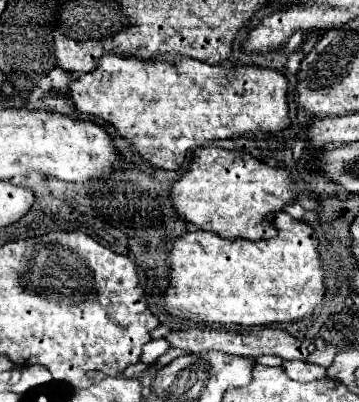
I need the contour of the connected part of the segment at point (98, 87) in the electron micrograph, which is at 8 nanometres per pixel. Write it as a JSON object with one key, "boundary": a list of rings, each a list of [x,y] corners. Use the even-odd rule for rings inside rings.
{"boundary":[[[104,55],[100,59],[98,69],[82,75],[70,85],[70,97],[78,111],[92,113],[108,121],[116,127],[116,131],[126,137],[134,151],[142,157],[150,159],[154,167],[176,171],[186,165],[190,153],[198,147],[204,147],[214,139],[230,139],[236,135],[276,135],[290,127],[288,115],[288,77],[270,67],[258,65],[240,65],[226,69],[224,65],[208,65],[202,61],[194,61],[192,57],[174,57],[174,55],[158,55],[152,63],[142,63],[134,57],[120,55]]]}

